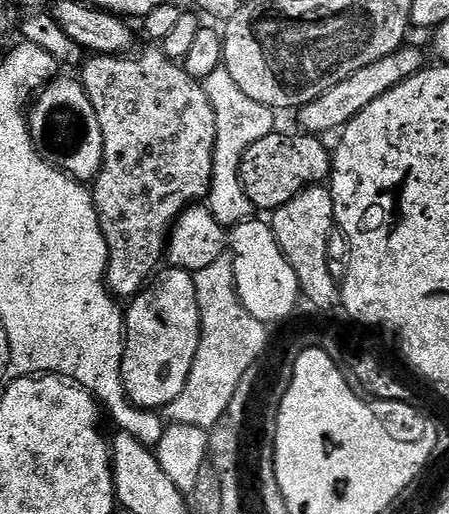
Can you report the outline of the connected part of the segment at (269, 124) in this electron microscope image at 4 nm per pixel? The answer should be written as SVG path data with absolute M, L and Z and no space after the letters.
M220 67L202 81L205 95L211 104L215 116L215 154L213 155L213 175L211 176L211 191L205 201L209 206L213 219L224 227L237 226L253 217L253 206L249 195L239 182L239 167L243 153L257 143L257 139L265 139L265 135L276 132L276 110L257 103L257 99L249 99L233 83L229 71Z

